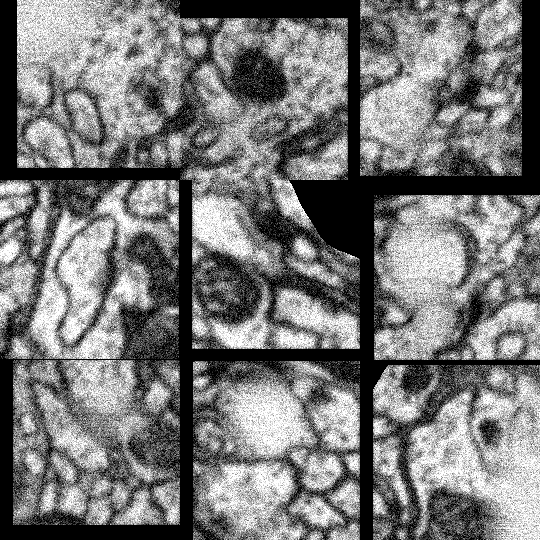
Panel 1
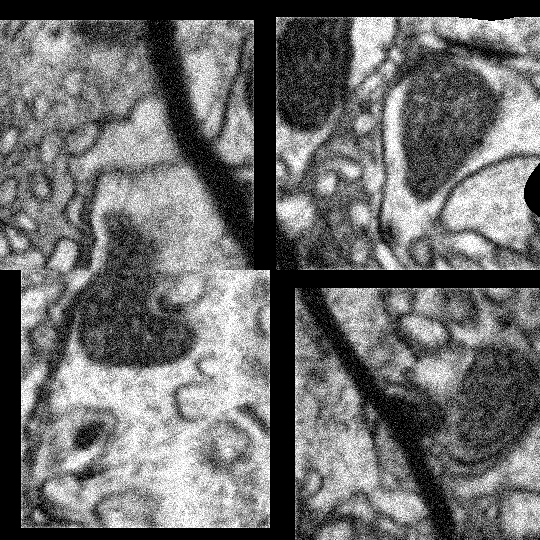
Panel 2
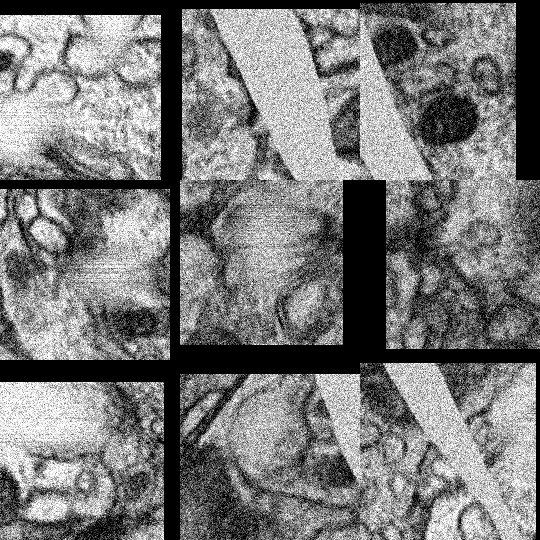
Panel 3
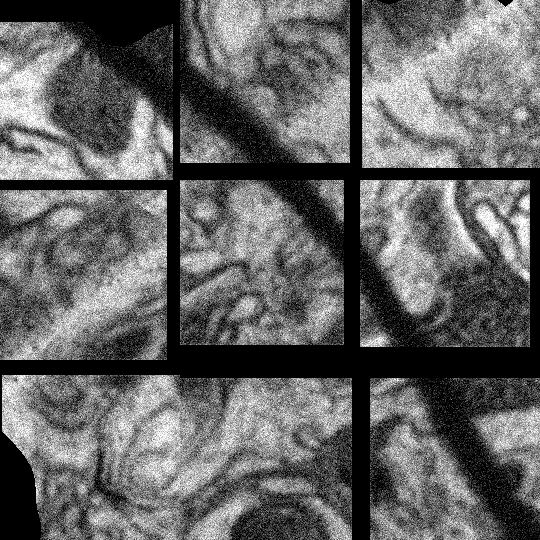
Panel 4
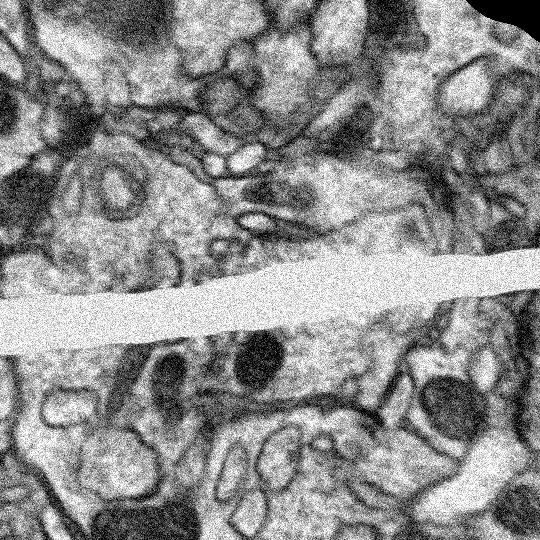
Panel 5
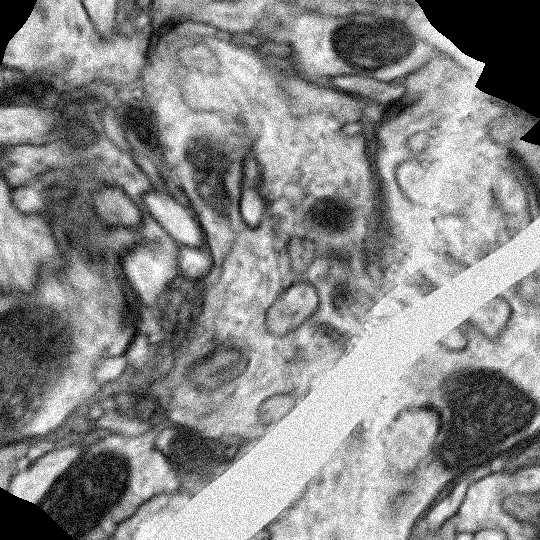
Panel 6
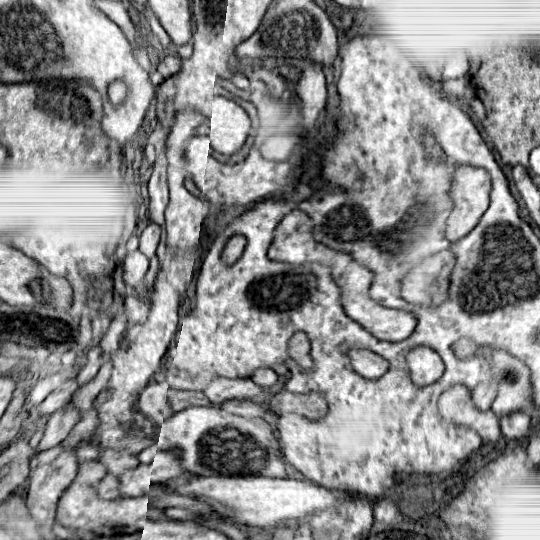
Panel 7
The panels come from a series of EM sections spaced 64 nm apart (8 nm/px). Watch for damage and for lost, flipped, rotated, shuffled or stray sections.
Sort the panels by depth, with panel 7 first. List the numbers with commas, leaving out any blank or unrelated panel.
7, 1, 3, 5, 6, 4, 2

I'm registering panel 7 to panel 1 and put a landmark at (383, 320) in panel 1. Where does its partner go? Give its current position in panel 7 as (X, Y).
(256, 39)

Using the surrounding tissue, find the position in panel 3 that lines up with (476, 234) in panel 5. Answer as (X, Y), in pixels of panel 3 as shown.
(123, 461)

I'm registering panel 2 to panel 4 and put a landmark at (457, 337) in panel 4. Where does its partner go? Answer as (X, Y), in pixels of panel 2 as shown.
(147, 328)

